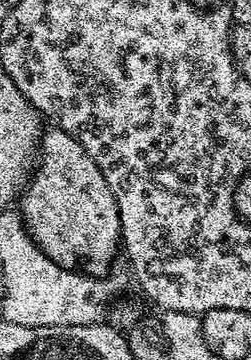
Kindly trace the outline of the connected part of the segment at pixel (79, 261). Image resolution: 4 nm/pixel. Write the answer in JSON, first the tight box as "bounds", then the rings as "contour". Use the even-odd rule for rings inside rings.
{"bounds":[21,126,121,274],"contour":[[[57,126],[46,129],[45,143],[41,148],[41,159],[21,192],[23,216],[27,219],[25,231],[43,253],[62,268],[74,268],[87,274],[103,274],[115,260],[115,251],[121,248],[121,218],[113,190],[105,182],[105,174],[97,170],[97,162],[89,158],[85,146],[77,142],[65,130]]]}

